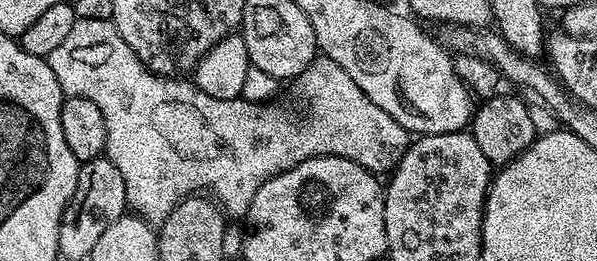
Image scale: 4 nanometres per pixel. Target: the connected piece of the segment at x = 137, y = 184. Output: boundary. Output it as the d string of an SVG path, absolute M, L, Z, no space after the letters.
M71 36L64 39L56 51L52 51L48 60L52 75L56 75L66 97L92 99L92 103L100 107L106 128L104 156L116 163L116 168L120 170L126 188L126 204L142 220L155 227L161 226L185 197L191 194L202 195L207 191L220 202L227 218L245 218L256 191L271 175L288 171L293 165L313 157L343 157L355 161L369 173L386 175L397 167L412 144L411 134L400 127L400 123L396 123L388 111L380 111L380 107L376 107L376 103L372 103L372 99L368 99L368 95L356 87L352 75L348 75L340 63L332 63L332 59L327 57L315 57L311 65L293 82L299 99L306 101L306 113L310 116L307 121L297 125L289 121L280 110L269 109L266 105L254 102L266 101L280 89L278 80L272 75L264 75L264 71L253 67L248 71L248 79L244 79L242 88L242 97L245 99L212 99L204 95L204 91L200 91L193 80L179 79L177 76L159 77L157 73L150 72L136 51L128 47L128 43L121 39L113 40L77 41Z

